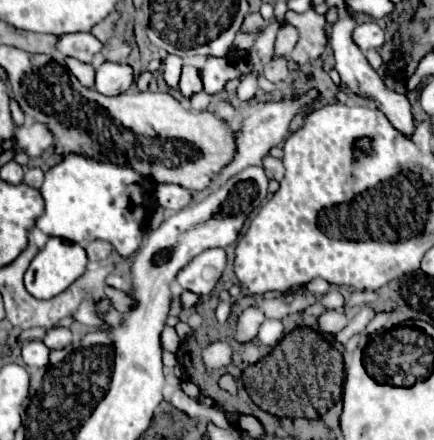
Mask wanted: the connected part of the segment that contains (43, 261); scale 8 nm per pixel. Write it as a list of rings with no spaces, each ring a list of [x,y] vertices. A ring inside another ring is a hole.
[[[50,238],[46,242],[46,246],[36,254],[36,258],[32,260],[26,276],[24,276],[24,286],[26,290],[34,296],[34,298],[54,298],[56,294],[64,292],[78,276],[82,276],[84,268],[86,268],[86,252],[80,244],[74,244],[70,240],[60,240],[60,238]]]

